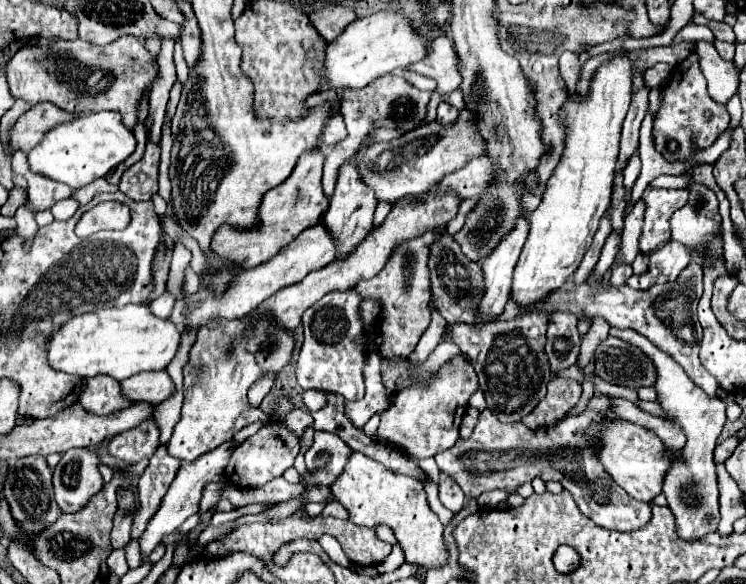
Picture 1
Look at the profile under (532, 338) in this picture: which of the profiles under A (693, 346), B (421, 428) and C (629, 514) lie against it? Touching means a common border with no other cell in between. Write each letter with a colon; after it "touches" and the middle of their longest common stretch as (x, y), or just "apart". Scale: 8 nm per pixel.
A: touches (540, 310)
B: touches (473, 369)
C: touches (501, 420)

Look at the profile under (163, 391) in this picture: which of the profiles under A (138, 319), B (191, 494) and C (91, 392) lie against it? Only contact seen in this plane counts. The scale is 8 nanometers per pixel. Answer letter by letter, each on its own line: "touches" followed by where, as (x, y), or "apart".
A: touches (142, 372)
B: apart
C: touches (125, 394)

